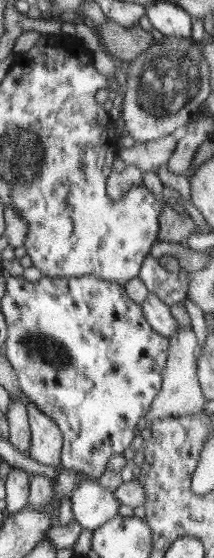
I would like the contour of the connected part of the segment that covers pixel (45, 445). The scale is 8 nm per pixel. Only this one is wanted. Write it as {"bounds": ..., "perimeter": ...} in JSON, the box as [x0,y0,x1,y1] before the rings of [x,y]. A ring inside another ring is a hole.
{"bounds":[26,400,64,468],"perimeter":[[[26,400],[26,404],[31,431],[29,454],[39,464],[57,468],[61,464],[61,453],[64,446],[60,427],[49,415],[43,413],[33,401]]]}

